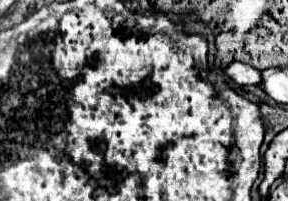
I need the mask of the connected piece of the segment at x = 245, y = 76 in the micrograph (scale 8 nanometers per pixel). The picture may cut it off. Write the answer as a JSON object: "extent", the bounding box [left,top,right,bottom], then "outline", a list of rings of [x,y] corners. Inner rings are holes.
{"extent":[227,61,261,85],"outline":[[[233,61],[229,67],[227,67],[227,75],[237,83],[237,85],[259,85],[261,83],[261,71],[251,67],[251,65],[245,65],[245,63],[239,63],[239,61]]]}

